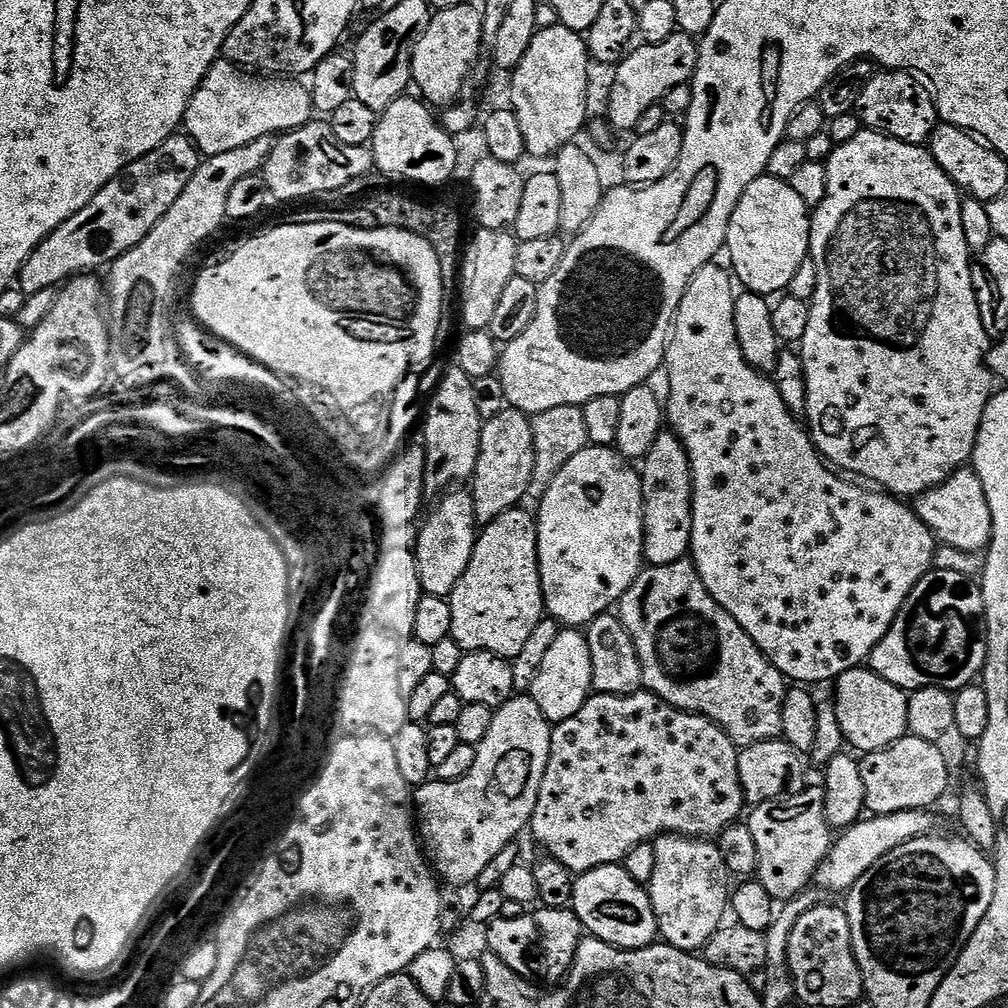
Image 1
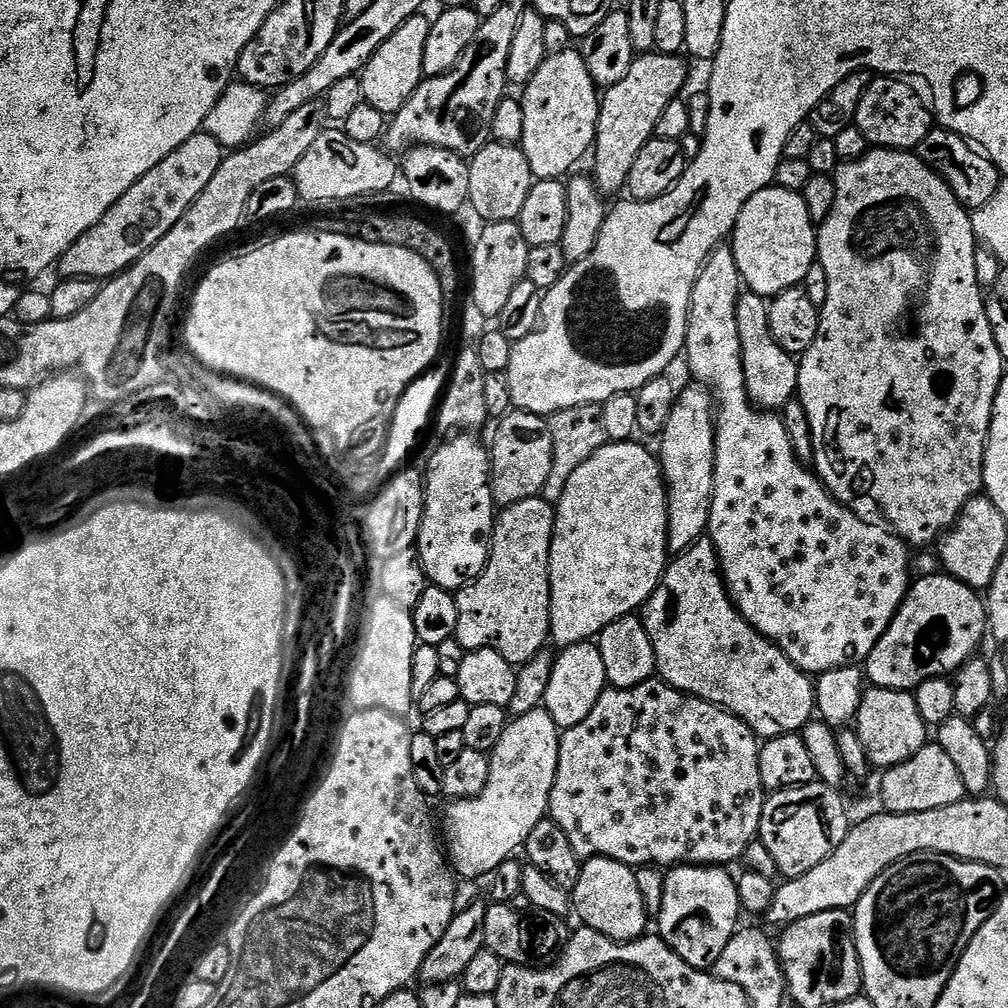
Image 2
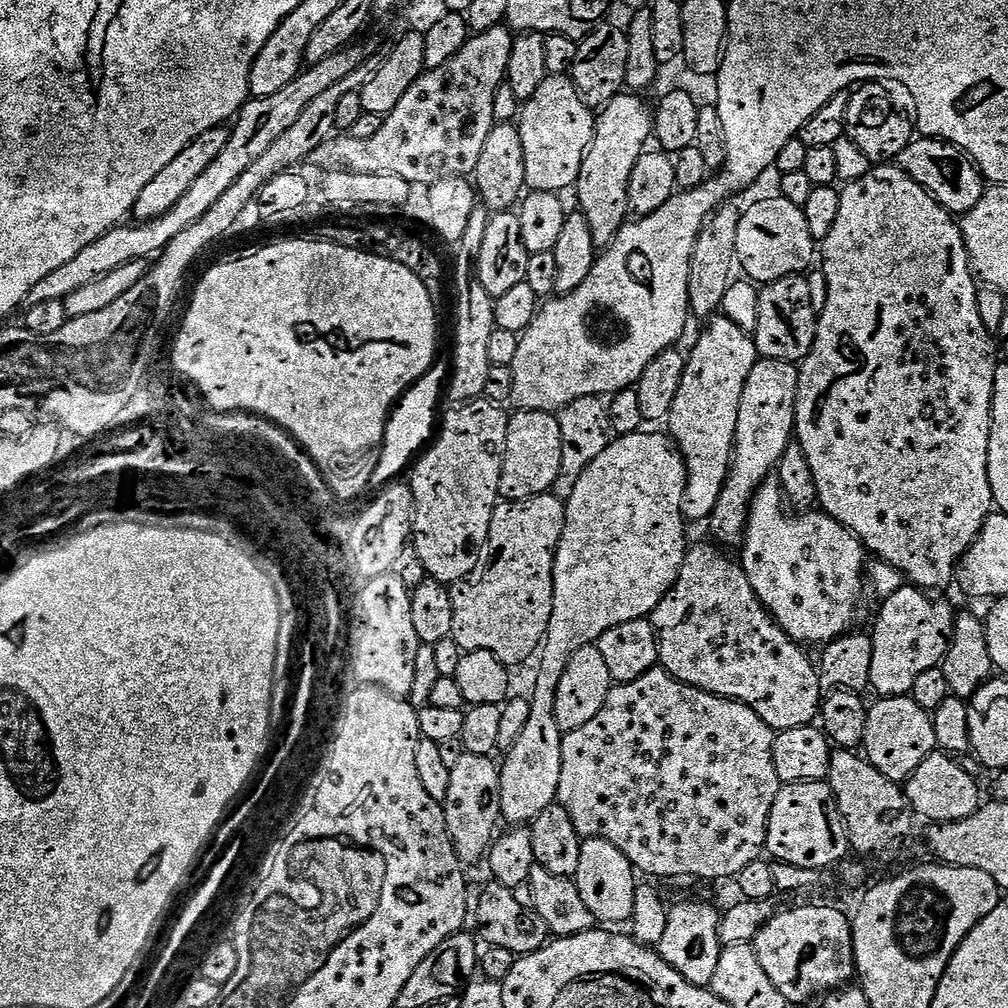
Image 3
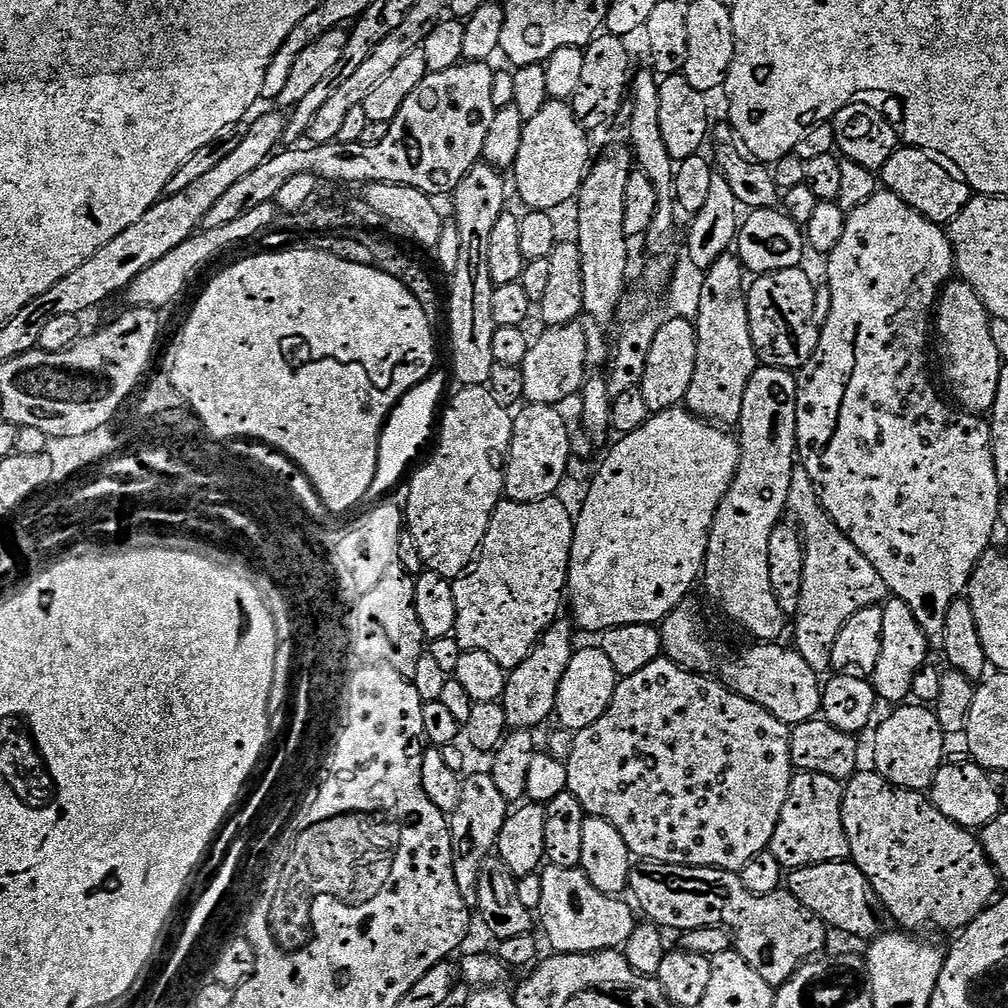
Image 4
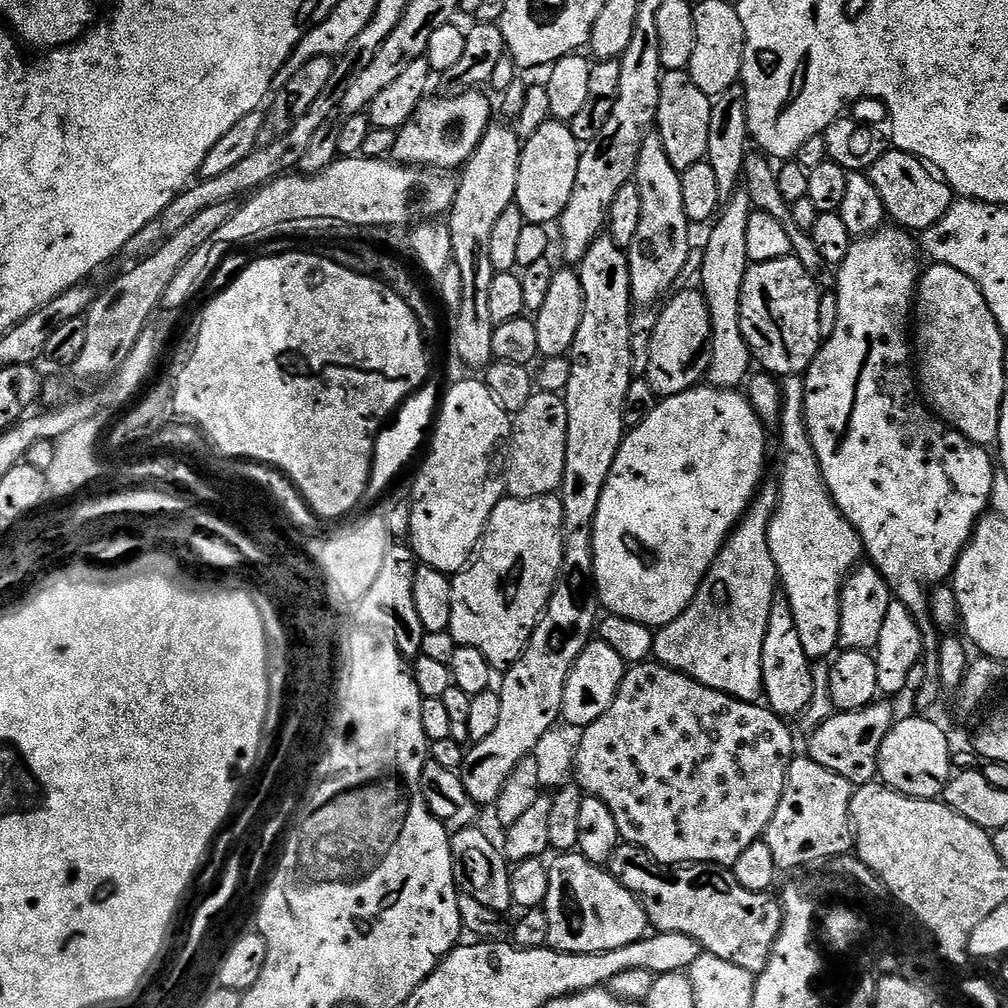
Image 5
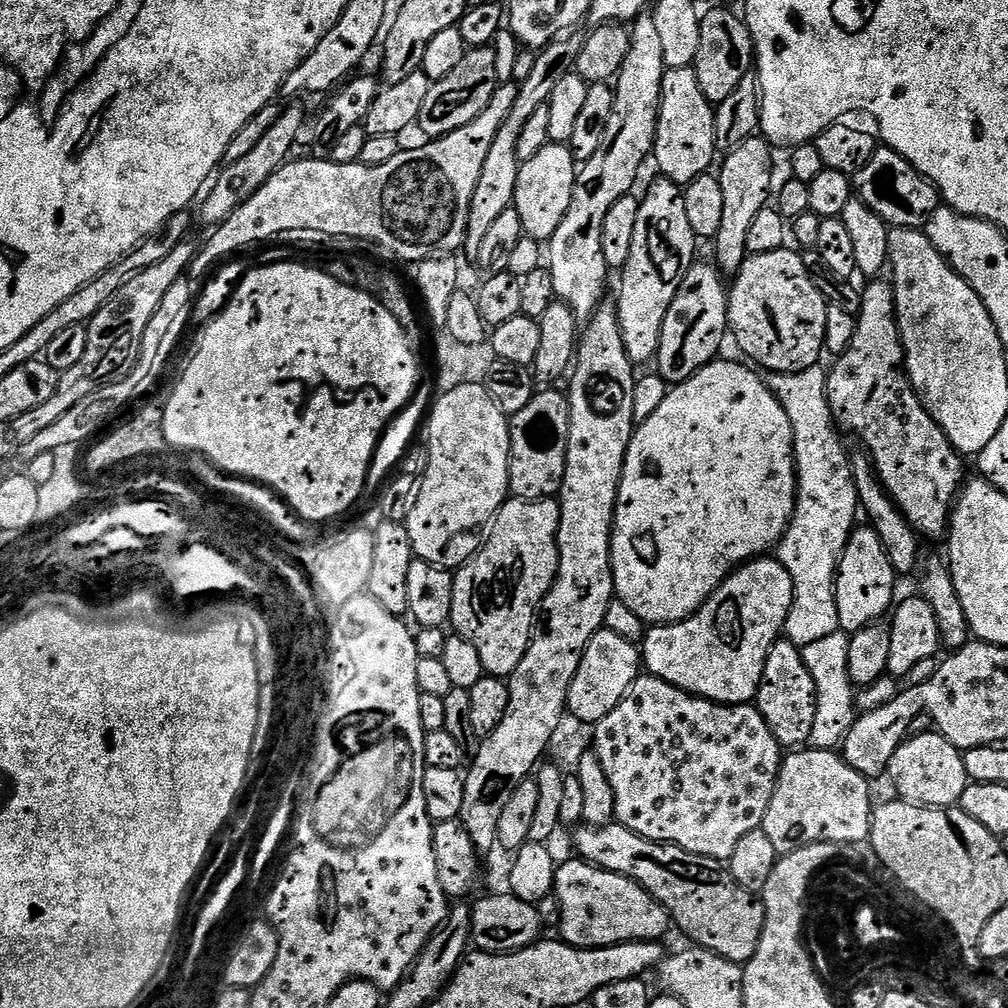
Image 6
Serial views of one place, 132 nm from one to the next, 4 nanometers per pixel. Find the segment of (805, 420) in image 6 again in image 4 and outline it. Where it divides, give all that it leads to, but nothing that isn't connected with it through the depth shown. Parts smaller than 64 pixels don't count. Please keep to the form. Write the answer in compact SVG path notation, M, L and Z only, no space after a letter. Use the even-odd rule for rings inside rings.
M802 466L797 467L796 473L792 476L787 511L798 525L800 537L804 540L804 581L800 605L794 617L794 623L796 623L794 647L798 654L802 654L802 658L806 658L810 670L824 674L824 671L827 673L831 669L832 647L842 626L846 626L848 619L858 610L883 605L889 599L890 593L886 582L882 582L882 574L878 574L878 570L870 566L870 558L866 558L862 550L858 550L858 546L854 546L854 542L846 538L842 530L838 530L836 523L828 516L828 511L820 505L820 495L817 494L816 487L812 485L812 480Z

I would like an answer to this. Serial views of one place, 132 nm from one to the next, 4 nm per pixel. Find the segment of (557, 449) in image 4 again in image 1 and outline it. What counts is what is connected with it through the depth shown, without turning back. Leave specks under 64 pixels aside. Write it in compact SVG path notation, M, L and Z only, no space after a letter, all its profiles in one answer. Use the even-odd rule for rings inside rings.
M507 406L494 418L483 421L480 453L470 481L470 495L474 502L477 525L494 522L494 518L506 514L506 510L517 507L528 495L534 468L535 444L529 413Z

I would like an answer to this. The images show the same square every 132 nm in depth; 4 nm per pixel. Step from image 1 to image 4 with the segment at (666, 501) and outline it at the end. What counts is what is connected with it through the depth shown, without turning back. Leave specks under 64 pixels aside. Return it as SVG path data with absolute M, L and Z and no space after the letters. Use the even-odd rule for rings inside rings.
M725 254L705 271L702 298L696 319L696 337L698 338L698 358L694 362L694 382L690 382L690 390L686 394L684 404L689 412L695 412L702 420L717 426L736 426L742 414L742 397L746 395L746 386L758 367L756 347L750 334L750 318L748 317L748 297L746 295L746 269L740 262L739 255Z

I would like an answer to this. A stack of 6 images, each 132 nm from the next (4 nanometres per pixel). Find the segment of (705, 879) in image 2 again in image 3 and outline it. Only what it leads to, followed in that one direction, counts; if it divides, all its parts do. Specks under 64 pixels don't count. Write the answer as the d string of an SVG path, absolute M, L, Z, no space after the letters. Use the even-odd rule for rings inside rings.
M684 900L681 904L673 903L668 910L666 934L662 934L662 942L658 946L660 957L671 968L678 970L682 978L691 984L711 985L714 969L720 957L720 918L722 912L718 907L707 904L704 900Z

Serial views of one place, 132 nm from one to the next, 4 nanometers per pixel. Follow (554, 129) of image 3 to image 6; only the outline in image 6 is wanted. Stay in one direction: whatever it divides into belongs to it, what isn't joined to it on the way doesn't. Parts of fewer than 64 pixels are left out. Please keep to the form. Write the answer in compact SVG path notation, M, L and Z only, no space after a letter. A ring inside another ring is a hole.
M549 142L545 148L538 150L538 154L534 154L534 158L521 163L514 207L522 218L525 236L541 242L551 240L554 230L558 230L558 222L562 222L566 210L570 210L577 171L571 147L564 142Z

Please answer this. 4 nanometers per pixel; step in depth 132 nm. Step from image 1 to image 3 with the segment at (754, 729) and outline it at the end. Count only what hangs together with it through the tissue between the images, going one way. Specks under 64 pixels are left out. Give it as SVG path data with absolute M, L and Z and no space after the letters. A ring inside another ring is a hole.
M693 543L689 547L674 586L651 614L650 619L660 642L659 667L684 684L750 706L754 714L758 714L758 718L772 728L773 733L812 724L822 703L817 665L764 609L743 567L733 557L732 561L730 557L723 556L719 552L721 549L712 544Z

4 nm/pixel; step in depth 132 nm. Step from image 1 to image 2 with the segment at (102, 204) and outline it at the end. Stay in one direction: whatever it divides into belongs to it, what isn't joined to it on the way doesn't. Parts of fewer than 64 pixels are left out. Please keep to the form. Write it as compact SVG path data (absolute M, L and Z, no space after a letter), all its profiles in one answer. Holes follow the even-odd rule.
M201 130L186 138L186 142L182 142L174 154L166 154L154 170L146 170L146 174L142 174L142 178L138 178L138 182L134 182L134 186L130 186L130 190L126 190L126 194L122 194L122 198L118 198L118 202L102 214L98 223L60 256L59 275L64 278L90 278L97 282L119 276L184 217L202 190L210 186L210 178L218 174L218 166L225 155L225 148L209 132Z

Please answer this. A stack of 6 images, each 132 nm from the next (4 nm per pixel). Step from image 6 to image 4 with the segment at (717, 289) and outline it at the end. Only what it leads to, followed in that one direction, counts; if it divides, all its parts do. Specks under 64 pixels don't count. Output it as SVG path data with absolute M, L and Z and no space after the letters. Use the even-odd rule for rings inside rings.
M676 316L665 319L651 343L646 370L639 384L649 413L664 412L668 408L684 404L686 394L690 390L690 382L694 382L694 362L697 358L698 338L695 323Z

